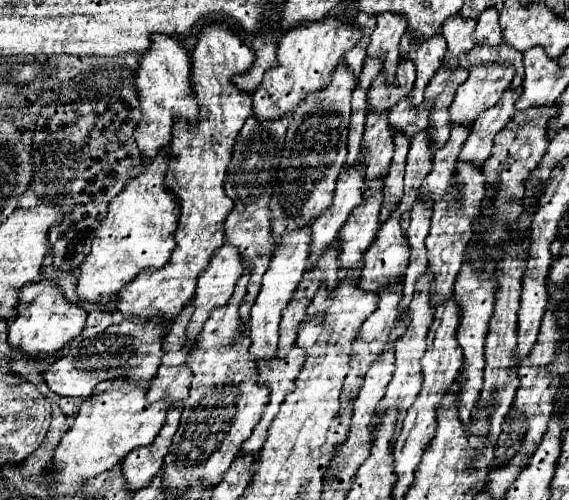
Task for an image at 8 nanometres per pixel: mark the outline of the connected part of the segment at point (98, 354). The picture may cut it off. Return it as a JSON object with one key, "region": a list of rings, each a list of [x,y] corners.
{"region":[[[139,317],[125,319],[119,325],[107,327],[103,333],[95,337],[83,339],[65,357],[57,359],[43,373],[43,379],[47,381],[53,393],[81,399],[89,399],[95,385],[107,379],[127,379],[131,383],[151,381],[161,363],[161,345],[169,325],[171,321],[163,317],[151,317],[145,323]]]}

